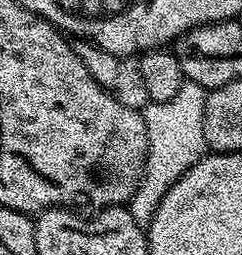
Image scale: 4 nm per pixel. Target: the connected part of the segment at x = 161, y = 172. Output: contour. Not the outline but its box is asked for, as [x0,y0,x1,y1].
[128,80,208,225]

